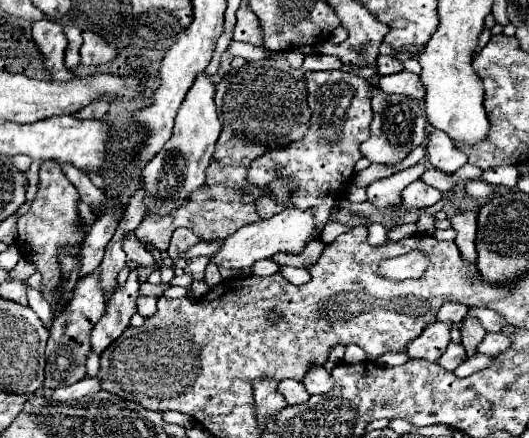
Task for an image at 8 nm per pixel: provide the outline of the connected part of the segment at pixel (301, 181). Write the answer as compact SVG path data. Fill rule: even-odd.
M308 71L304 75L308 89L308 107L312 111L310 129L302 139L290 143L284 149L268 151L254 159L248 167L248 181L256 187L266 189L274 177L290 177L296 181L288 201L274 201L270 195L264 195L254 201L256 211L262 219L268 219L286 207L296 207L310 211L314 215L316 231L324 229L324 223L330 219L330 211L336 207L340 191L352 183L354 165L362 157L360 143L370 137L372 109L370 109L370 81L344 71Z

